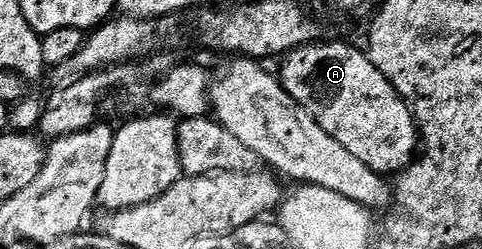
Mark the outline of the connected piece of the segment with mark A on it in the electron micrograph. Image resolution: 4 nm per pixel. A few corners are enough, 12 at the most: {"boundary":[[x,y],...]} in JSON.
{"boundary":[[365,49],[281,59],[282,86],[356,160],[397,175],[420,131]]}

